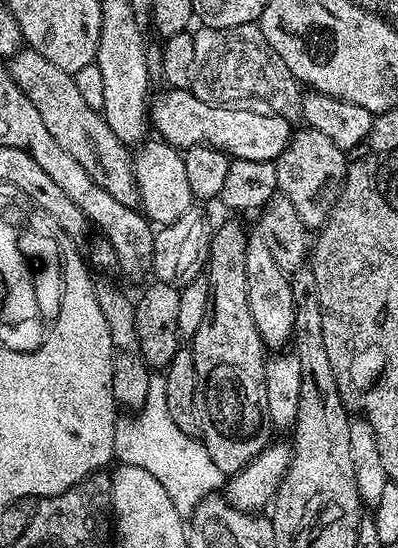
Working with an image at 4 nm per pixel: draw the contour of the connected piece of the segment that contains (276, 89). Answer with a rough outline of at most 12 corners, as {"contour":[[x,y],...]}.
{"contour":[[256,23],[201,26],[190,89],[284,113],[296,79]]}

